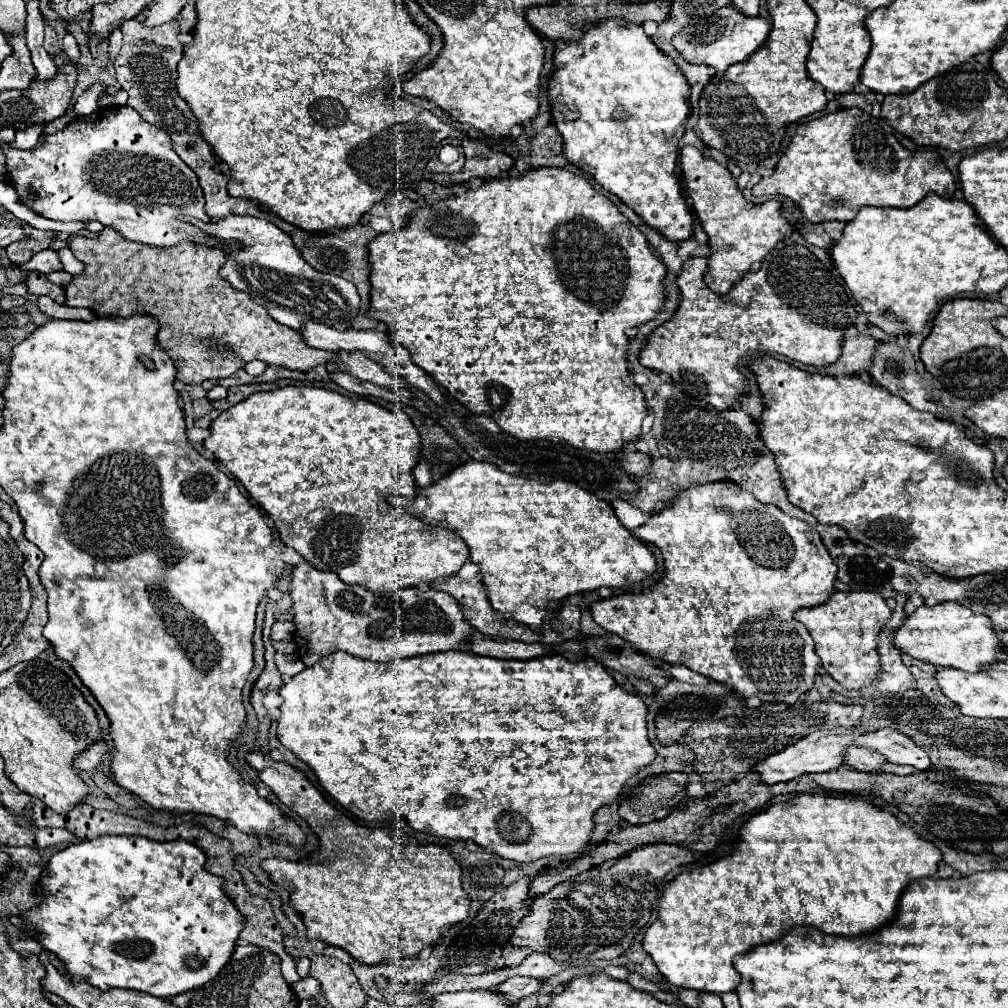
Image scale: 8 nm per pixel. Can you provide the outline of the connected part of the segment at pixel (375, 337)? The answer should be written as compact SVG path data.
M306 321L304 327L298 329L298 333L302 335L302 339L304 339L310 347L316 347L316 349L322 349L322 351L330 351L330 353L334 353L334 351L362 351L364 355L368 355L370 359L374 359L380 367L384 367L384 369L390 371L392 375L398 375L398 377L402 377L402 379L406 377L406 383L408 383L410 387L418 387L418 389L422 389L422 391L426 391L426 395L428 395L432 401L436 401L438 405L442 405L442 407L446 405L444 395L442 395L442 391L438 389L438 385L434 383L434 379L432 379L426 371L422 371L418 365L412 363L410 353L408 353L404 347L398 347L398 345L390 343L388 337L386 337L386 333L380 333L380 331L358 331L358 329L338 331L338 329L326 327L326 325L316 323L316 321Z

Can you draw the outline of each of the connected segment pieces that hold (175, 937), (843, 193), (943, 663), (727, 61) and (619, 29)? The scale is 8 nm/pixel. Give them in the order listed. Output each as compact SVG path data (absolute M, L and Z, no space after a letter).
M100 835L98 839L90 839L90 841L78 841L78 843L70 843L66 849L54 853L50 857L50 861L44 867L42 877L38 879L38 887L36 891L42 895L42 901L38 907L32 907L24 913L20 913L24 927L30 937L34 935L36 941L50 953L54 953L64 969L70 975L78 975L82 977L86 983L90 983L92 987L100 989L100 991L108 991L110 987L120 987L120 989L136 989L142 993L150 993L154 997L174 997L180 993L186 993L190 989L202 987L206 985L210 979L214 979L214 975L218 975L218 971L228 963L234 947L236 947L236 939L244 927L244 917L240 915L240 911L234 907L234 903L224 895L222 891L222 879L210 875L204 869L206 863L206 855L196 847L190 845L186 841L152 841L146 837L126 837L126 835Z
M858 107L852 109L840 109L836 113L826 113L822 117L810 119L802 123L794 137L790 139L784 155L780 157L778 165L774 167L774 173L770 177L764 177L752 187L752 193L756 197L762 195L784 195L794 201L794 205L802 211L804 219L812 223L822 221L850 221L856 217L858 209L864 205L876 205L876 207L900 207L908 209L920 203L926 193L936 193L940 197L952 199L956 191L956 183L952 179L952 173L946 169L944 161L936 151L908 151L904 149L898 139L890 133L884 133L882 129L876 129L876 125L866 117L864 111Z
M938 603L936 607L918 607L892 635L894 647L902 653L908 653L914 659L936 667L956 667L968 673L976 673L986 665L992 665L1000 659L1006 659L992 621L984 615L974 615L968 607L958 603Z
M726 5L726 7L718 9L716 13L712 13L710 17L702 19L700 23L692 21L684 29L680 29L672 39L672 47L688 63L708 65L708 67L716 69L718 73L722 73L730 65L744 61L748 55L752 55L756 49L760 49L764 45L764 41L768 39L768 31L770 31L770 23L766 19L746 17L746 15L738 13L732 5Z
M606 19L602 23L586 25L582 39L578 39L578 41L556 41L556 45L554 45L554 69L552 69L550 79L548 79L548 103L550 103L550 109L552 109L552 123L556 125L560 135L564 137L564 155L566 155L566 159L570 163L574 163L576 167L580 167L584 173L592 175L598 185L602 185L606 191L610 191L618 199L622 199L622 203L626 203L630 209L634 209L650 227L660 231L670 241L682 241L682 239L692 237L692 215L690 215L688 205L682 197L680 181L674 173L676 159L678 159L678 147L676 145L678 145L680 137L684 135L686 119L688 119L688 113L690 113L690 107L686 103L684 93L690 93L690 85L686 83L682 71L678 71L674 61L670 57L666 57L650 41L650 37L644 33L644 29L640 25L622 23L622 19Z

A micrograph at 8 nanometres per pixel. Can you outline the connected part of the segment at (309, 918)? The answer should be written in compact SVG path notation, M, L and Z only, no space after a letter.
M260 751L248 753L246 761L250 767L258 771L258 777L268 787L272 787L280 803L284 803L296 815L300 815L318 837L318 849L310 853L310 859L306 859L306 867L304 867L304 861L290 861L290 859L280 859L280 857L264 859L260 863L260 867L268 873L268 877L276 885L288 889L290 905L302 917L306 925L306 935L310 939L320 939L328 945L342 947L360 963L380 965L388 959L416 957L422 949L436 945L444 929L468 917L470 901L466 899L466 893L460 885L462 869L446 847L412 845L408 841L388 835L388 831L384 829L358 827L356 823L352 823L348 815L344 815L334 805L330 805L300 769L284 761L274 761L270 755L260 753Z

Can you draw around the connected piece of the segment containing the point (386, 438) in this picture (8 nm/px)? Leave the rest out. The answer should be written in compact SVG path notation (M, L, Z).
M282 387L282 389L274 389L274 391L254 393L254 395L246 397L244 401L240 401L238 405L230 407L228 411L220 413L210 425L210 435L204 439L204 447L208 451L212 451L212 455L246 487L248 495L268 513L268 517L274 521L284 545L294 547L316 569L334 571L346 585L362 585L374 593L398 591L404 587L414 587L420 581L432 583L436 579L456 575L458 569L468 561L468 547L456 533L452 533L448 529L430 527L430 525L422 523L420 519L404 513L402 509L394 509L386 501L386 495L390 495L390 493L398 493L398 495L404 495L410 499L414 499L414 495L416 495L416 483L412 477L412 469L420 461L420 435L418 435L418 431L414 431L414 425L408 415L388 411L388 409L378 407L366 399L360 399L360 397L350 399L350 397L344 397L336 391L328 391L328 389L320 389L320 387Z

